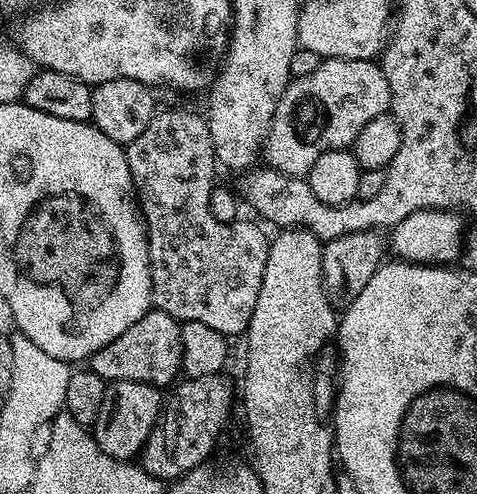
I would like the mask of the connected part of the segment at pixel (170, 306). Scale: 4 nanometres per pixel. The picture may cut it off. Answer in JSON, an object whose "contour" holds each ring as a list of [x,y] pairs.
{"contour":[[[170,109],[167,113],[155,112],[152,123],[144,127],[144,135],[136,135],[132,143],[125,146],[126,158],[130,174],[134,180],[134,192],[140,216],[146,226],[146,240],[150,243],[150,295],[153,308],[164,311],[168,315],[178,318],[179,322],[185,323],[195,321],[202,323],[204,327],[212,327],[212,331],[220,331],[222,336],[233,339],[237,333],[245,334],[250,328],[250,320],[256,307],[256,299],[260,295],[260,283],[264,279],[266,260],[268,259],[268,237],[265,237],[254,225],[245,225],[242,219],[233,223],[221,221],[210,214],[210,195],[214,192],[216,185],[214,181],[214,165],[216,166],[216,150],[214,140],[210,134],[210,123],[205,116],[198,113],[189,113],[186,109]]]}

